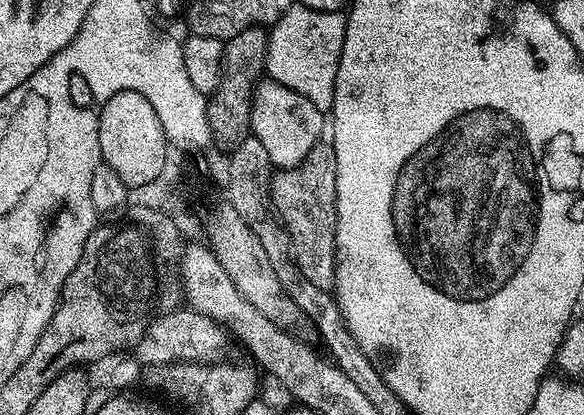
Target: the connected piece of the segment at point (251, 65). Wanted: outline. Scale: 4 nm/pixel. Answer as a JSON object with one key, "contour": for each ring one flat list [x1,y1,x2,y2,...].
{"contour":[[263,26,242,29,232,39,227,40,224,45,224,79,220,83,220,90,211,96,210,111,214,116,212,119,213,138,219,143,230,143,237,145,250,135,252,130,252,106,256,97,256,88,266,75,268,65,268,31]]}

